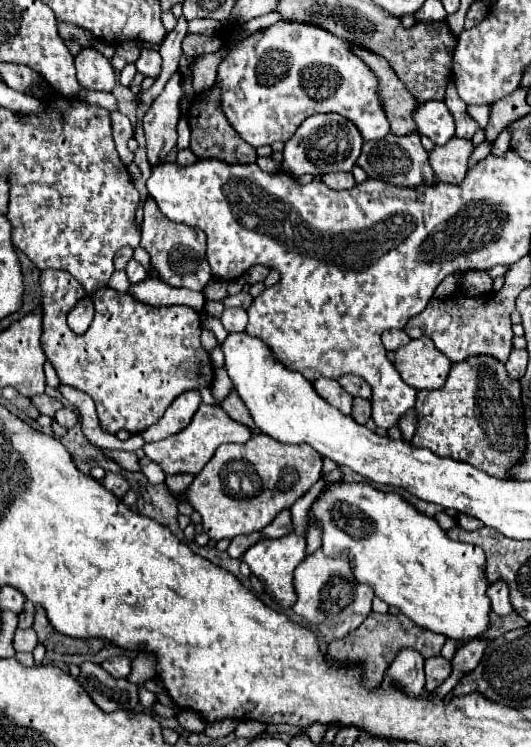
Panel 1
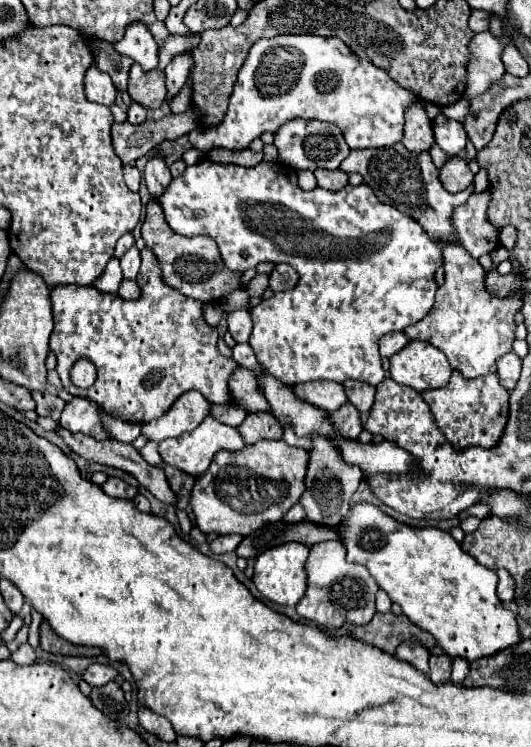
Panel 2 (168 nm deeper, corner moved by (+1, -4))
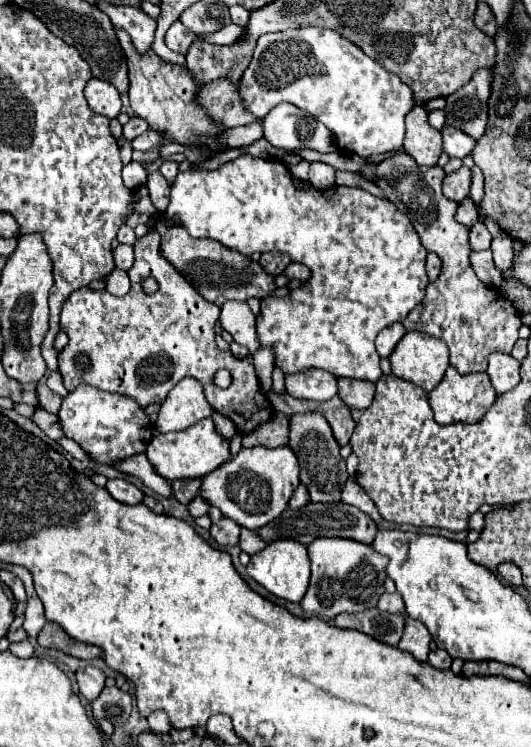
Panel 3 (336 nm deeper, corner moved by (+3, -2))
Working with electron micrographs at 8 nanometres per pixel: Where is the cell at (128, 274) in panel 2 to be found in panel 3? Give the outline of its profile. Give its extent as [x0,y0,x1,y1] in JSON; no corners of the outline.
[113,243,133,271]

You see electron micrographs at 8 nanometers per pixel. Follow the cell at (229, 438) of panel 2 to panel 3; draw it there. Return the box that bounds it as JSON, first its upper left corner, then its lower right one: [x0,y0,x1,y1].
[147,419,231,481]

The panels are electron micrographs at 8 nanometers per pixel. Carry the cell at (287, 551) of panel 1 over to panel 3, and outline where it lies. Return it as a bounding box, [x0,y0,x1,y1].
[247,541,309,603]

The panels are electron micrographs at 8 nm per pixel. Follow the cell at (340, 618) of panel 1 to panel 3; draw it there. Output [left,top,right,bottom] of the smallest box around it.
[301,537,387,621]

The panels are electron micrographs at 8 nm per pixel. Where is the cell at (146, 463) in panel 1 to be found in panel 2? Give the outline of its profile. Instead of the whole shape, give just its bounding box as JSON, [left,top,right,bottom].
[141,443,163,467]

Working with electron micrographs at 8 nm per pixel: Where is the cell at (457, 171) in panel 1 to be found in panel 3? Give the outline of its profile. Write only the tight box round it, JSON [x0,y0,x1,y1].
[443,167,471,203]

